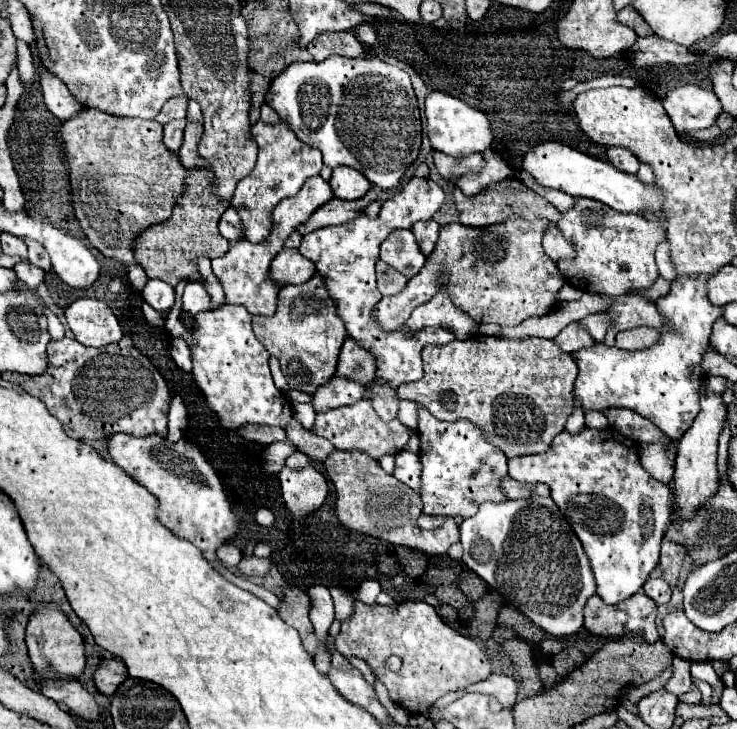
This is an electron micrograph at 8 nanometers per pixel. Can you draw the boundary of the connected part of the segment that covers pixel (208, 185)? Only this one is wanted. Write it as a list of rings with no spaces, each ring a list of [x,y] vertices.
[[[208,168],[186,170],[184,190],[176,198],[172,216],[166,222],[140,230],[140,234],[132,244],[136,262],[146,270],[146,276],[158,278],[170,286],[178,286],[178,282],[184,278],[200,282],[196,270],[196,258],[224,254],[230,248],[226,238],[218,234],[218,220],[226,208],[228,204],[212,194],[212,172]]]

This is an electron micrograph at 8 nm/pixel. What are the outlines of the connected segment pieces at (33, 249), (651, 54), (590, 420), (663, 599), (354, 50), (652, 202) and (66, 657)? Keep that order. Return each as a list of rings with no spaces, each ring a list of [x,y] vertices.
[[[24,240],[24,242],[26,242],[26,246],[28,246],[28,260],[30,260],[34,266],[38,266],[38,268],[48,270],[48,268],[50,268],[50,256],[48,256],[46,248],[44,248],[42,244],[34,242],[34,240]]]
[[[658,36],[650,38],[638,38],[636,42],[636,68],[646,68],[646,66],[656,66],[656,64],[694,64],[700,60],[698,52],[692,48],[684,48],[672,42],[666,42]]]
[[[588,410],[586,412],[586,426],[604,430],[604,428],[608,428],[608,418],[602,412],[598,412],[598,410]]]
[[[648,578],[646,584],[644,584],[644,592],[658,604],[658,606],[664,606],[670,602],[670,586],[662,580],[662,578]]]
[[[324,32],[308,44],[308,52],[314,56],[314,60],[326,60],[334,54],[346,58],[364,56],[364,48],[352,32]]]
[[[544,142],[532,146],[524,154],[520,170],[530,174],[544,188],[560,190],[578,198],[592,198],[624,214],[628,212],[642,214],[646,208],[662,208],[664,204],[664,192],[658,186],[646,186],[636,176],[624,174],[614,166],[610,166],[608,162],[596,160],[560,142]]]
[[[44,604],[32,612],[26,628],[26,646],[30,662],[40,674],[44,670],[54,670],[66,678],[78,678],[84,670],[84,640],[56,604]]]

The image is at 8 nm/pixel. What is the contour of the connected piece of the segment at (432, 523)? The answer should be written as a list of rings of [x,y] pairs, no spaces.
[[[422,514],[422,516],[418,518],[418,526],[420,526],[422,530],[434,530],[434,528],[442,526],[442,522],[444,522],[444,520],[446,520],[446,516],[442,516],[442,518],[434,518],[434,516]]]

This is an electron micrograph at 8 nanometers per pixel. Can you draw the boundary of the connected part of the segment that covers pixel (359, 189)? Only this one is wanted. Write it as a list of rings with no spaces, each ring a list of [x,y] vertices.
[[[334,168],[330,186],[334,196],[342,200],[358,200],[372,188],[372,184],[354,168]]]

